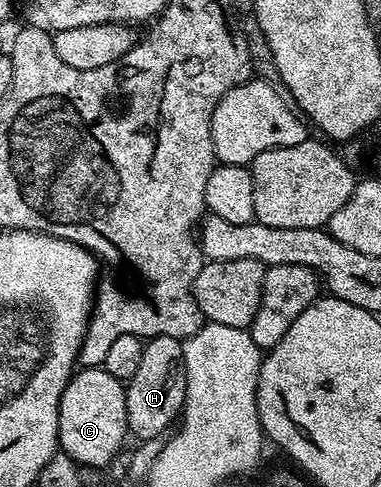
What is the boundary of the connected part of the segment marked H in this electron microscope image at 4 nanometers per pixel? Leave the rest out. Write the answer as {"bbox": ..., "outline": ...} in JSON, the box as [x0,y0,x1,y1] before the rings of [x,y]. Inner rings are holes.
{"bbox":[126,336,186,440],"outline":[[[158,336],[144,342],[138,372],[126,384],[126,420],[131,437],[136,440],[158,438],[168,425],[181,417],[186,396],[186,368],[181,339]]]}

